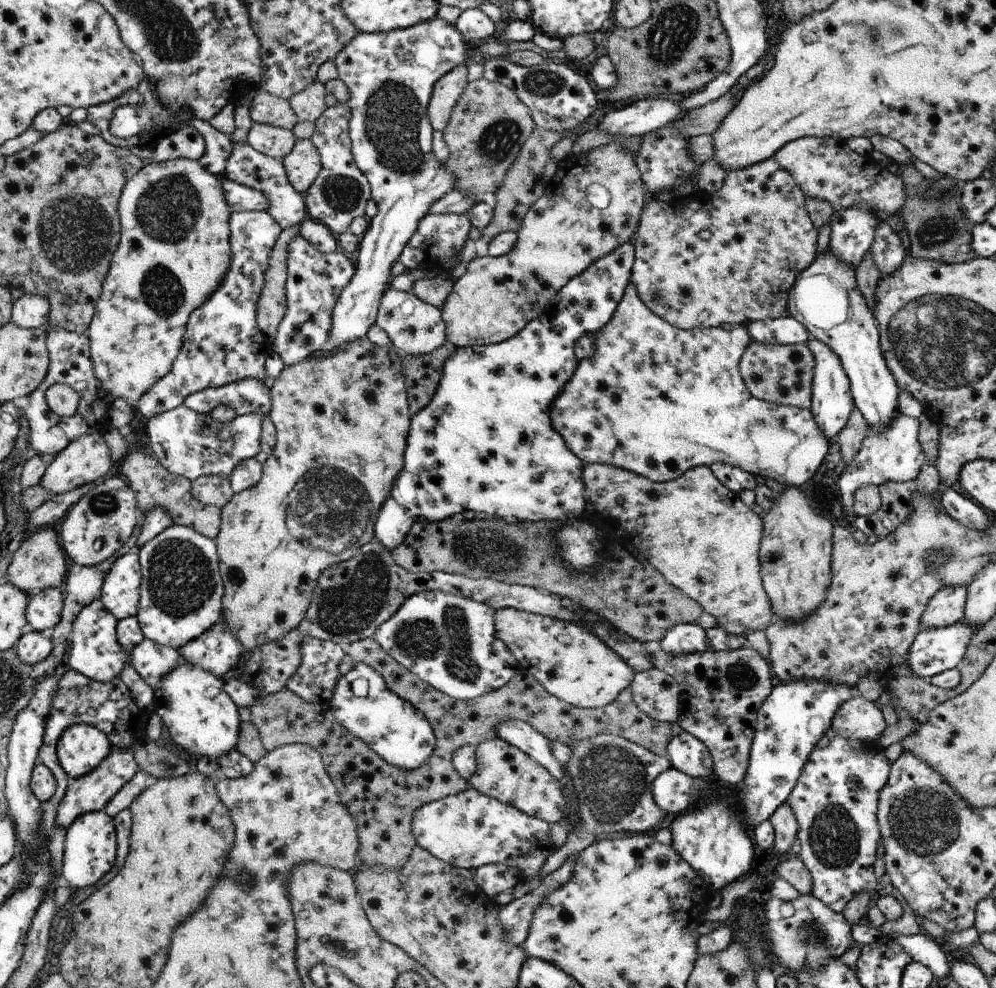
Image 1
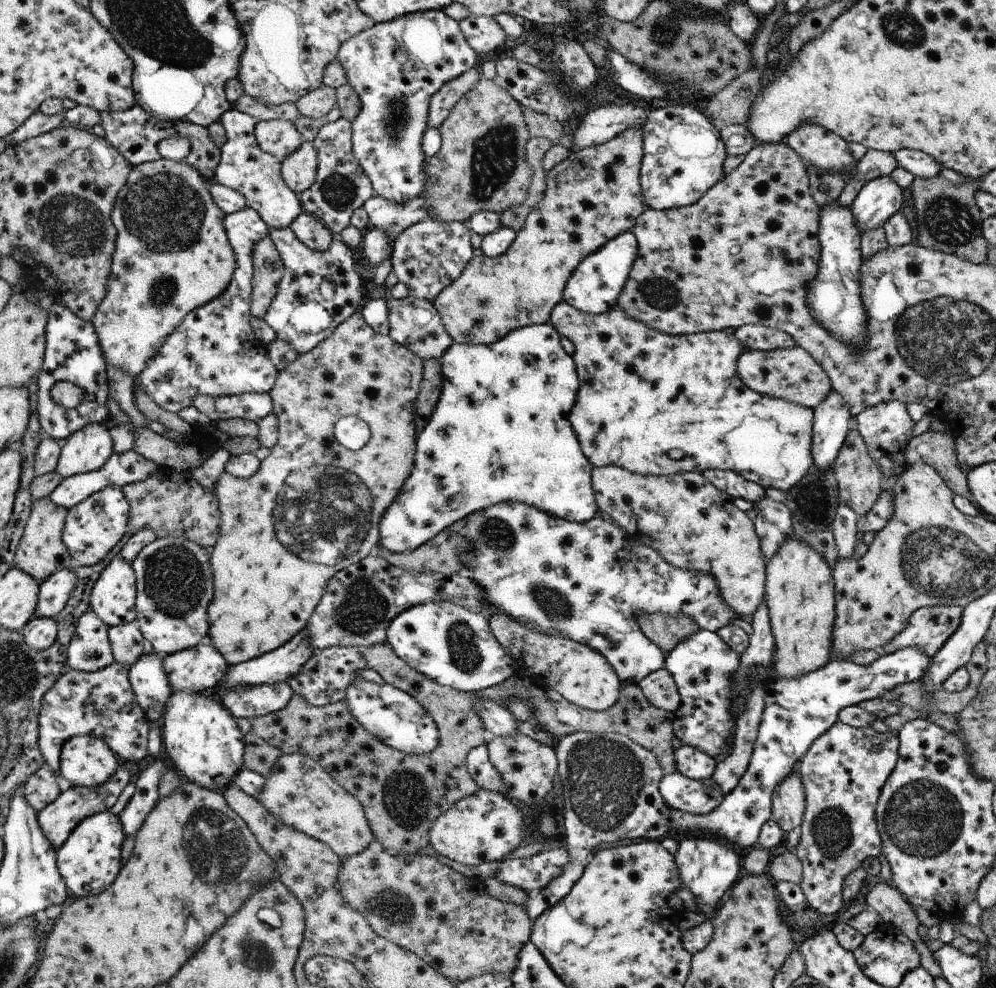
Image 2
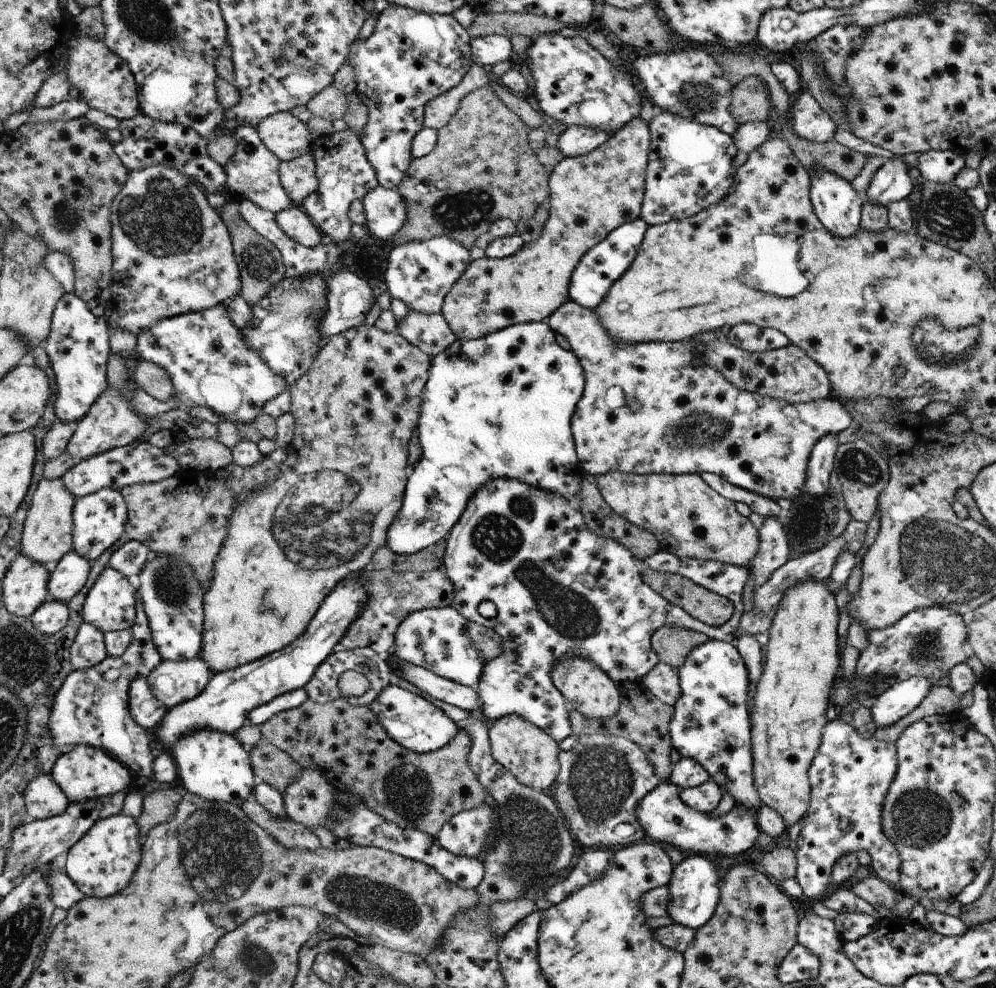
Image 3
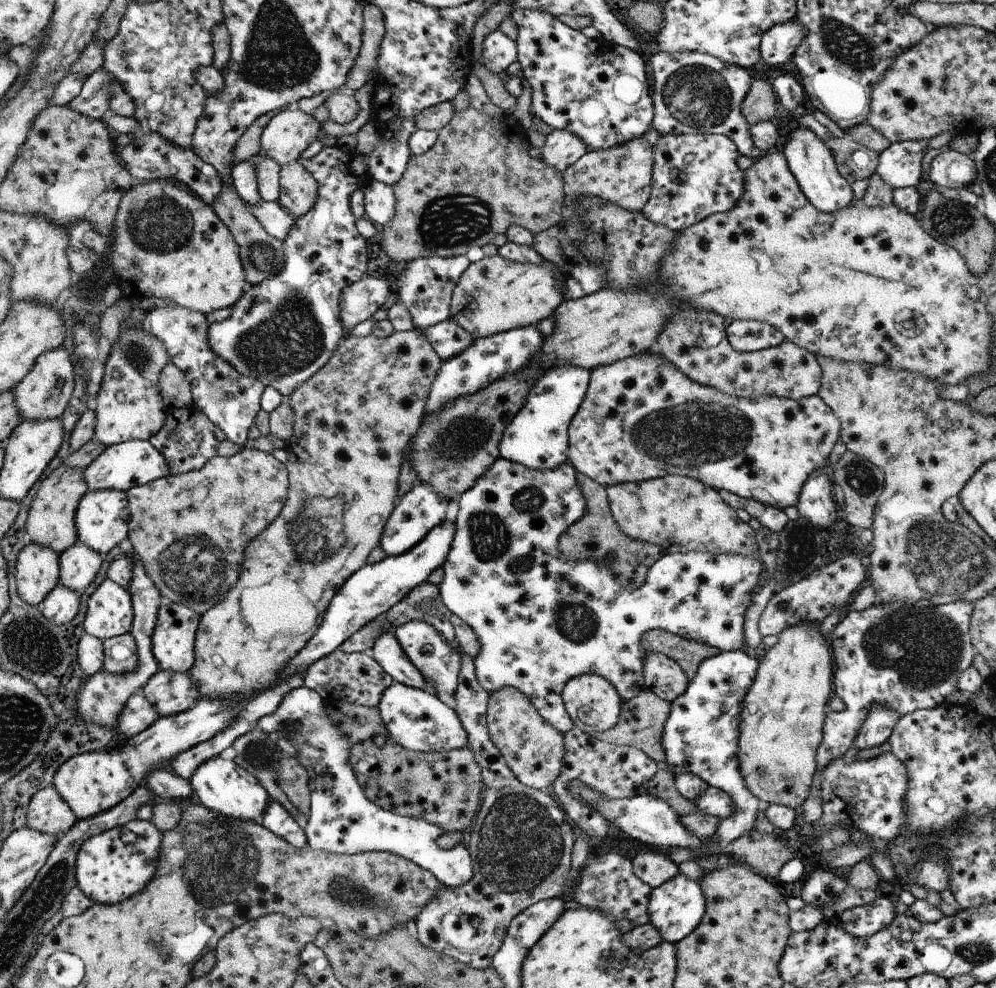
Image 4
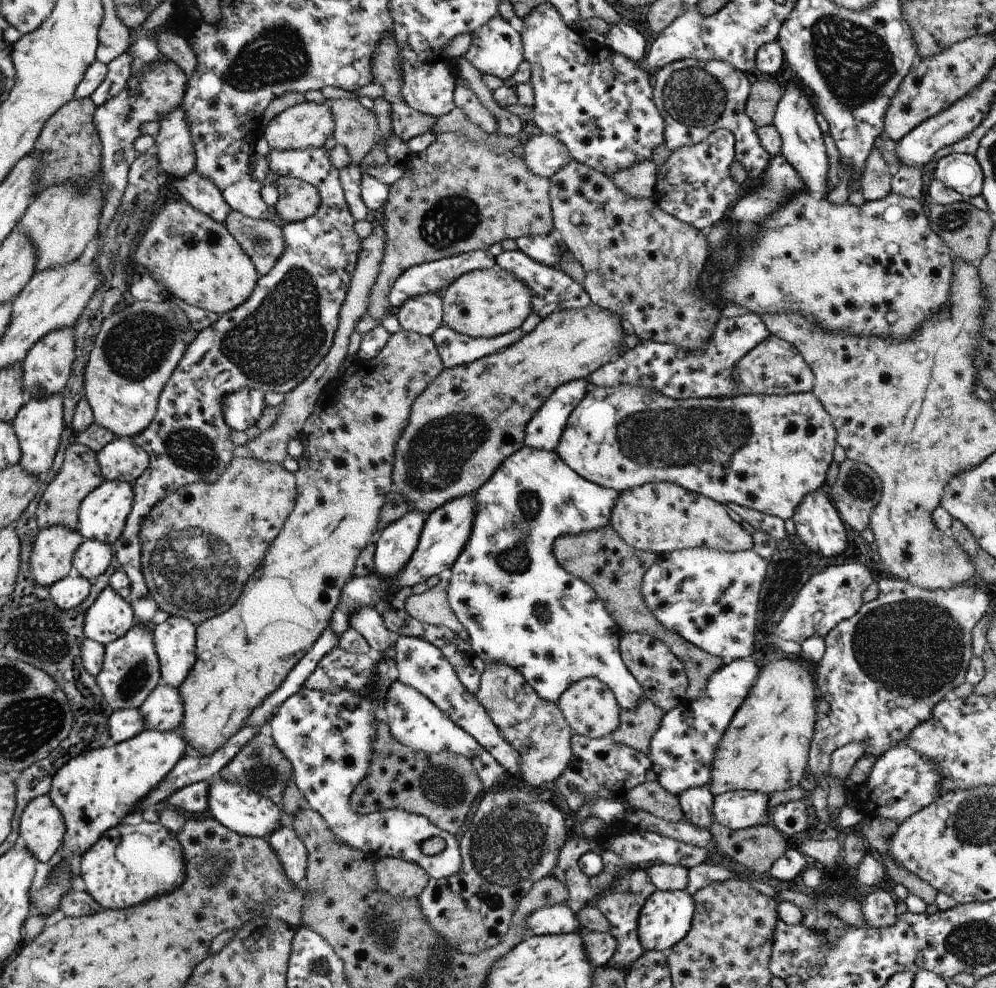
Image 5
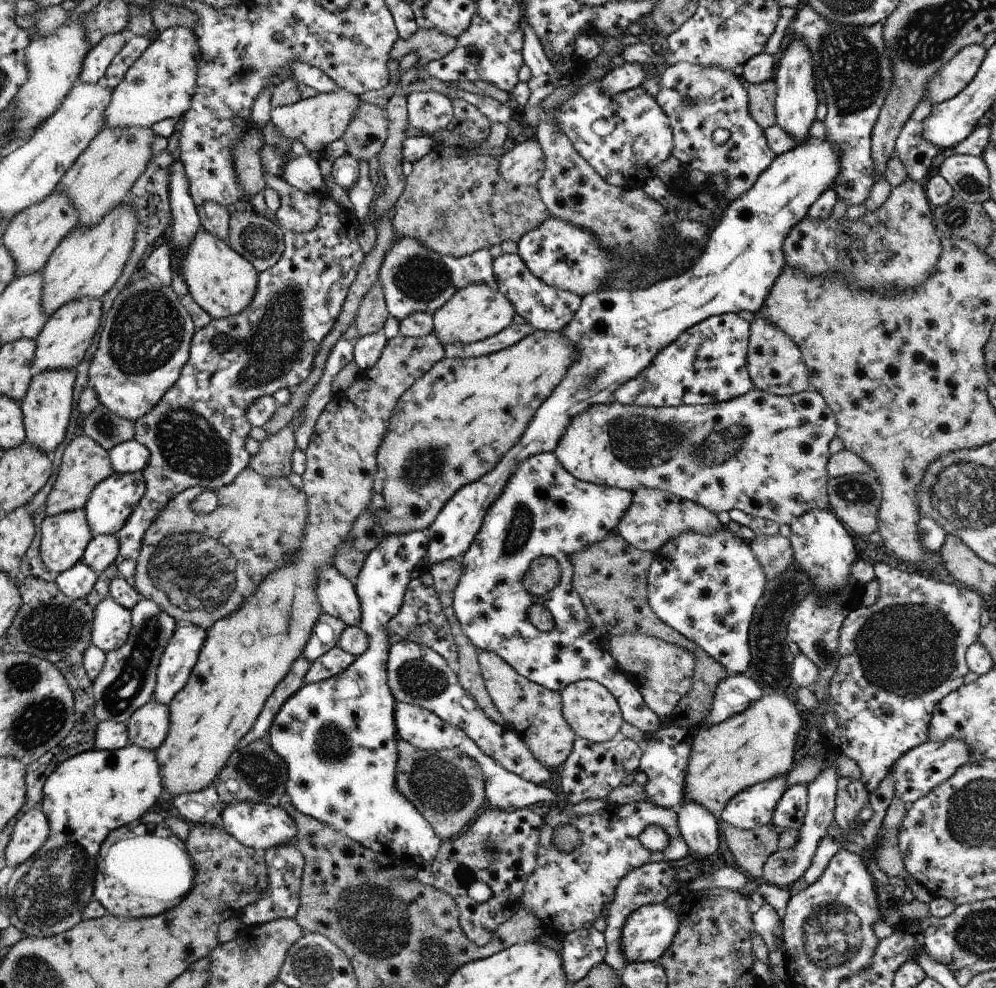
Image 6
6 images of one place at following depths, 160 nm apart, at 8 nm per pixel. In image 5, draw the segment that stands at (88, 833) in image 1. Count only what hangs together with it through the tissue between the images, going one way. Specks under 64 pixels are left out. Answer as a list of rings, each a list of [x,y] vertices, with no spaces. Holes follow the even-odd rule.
[[[133,814],[114,828],[109,828],[105,835],[98,839],[79,862],[79,872],[84,880],[87,893],[101,906],[102,909],[127,909],[153,898],[174,892],[186,876],[184,849],[174,833],[164,825],[149,823],[142,814]]]

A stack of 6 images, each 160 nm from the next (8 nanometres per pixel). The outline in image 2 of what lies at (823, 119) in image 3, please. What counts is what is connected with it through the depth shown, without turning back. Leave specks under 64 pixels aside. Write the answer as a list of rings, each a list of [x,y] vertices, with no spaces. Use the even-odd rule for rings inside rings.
[[[804,123],[786,136],[784,141],[803,158],[808,168],[846,173],[847,182],[855,173],[857,162],[853,161],[847,142],[819,124]]]

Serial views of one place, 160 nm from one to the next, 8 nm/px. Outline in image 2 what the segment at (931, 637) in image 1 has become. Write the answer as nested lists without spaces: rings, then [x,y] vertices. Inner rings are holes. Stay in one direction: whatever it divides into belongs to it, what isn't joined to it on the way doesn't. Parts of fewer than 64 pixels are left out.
[[[908,647],[894,651],[889,655],[878,657],[874,663],[868,666],[859,665],[852,660],[832,659],[817,671],[806,673],[798,678],[783,679],[776,673],[771,674],[768,682],[765,682],[765,711],[758,729],[758,736],[754,745],[754,752],[749,760],[746,772],[742,775],[736,788],[723,797],[723,801],[712,812],[705,815],[685,813],[678,809],[670,809],[669,825],[674,834],[680,832],[704,832],[706,836],[716,836],[730,842],[740,848],[748,848],[756,844],[761,828],[771,818],[771,798],[774,788],[782,779],[785,779],[794,769],[796,764],[806,754],[811,744],[820,735],[823,735],[836,721],[842,709],[860,704],[862,700],[872,700],[886,696],[893,688],[921,680],[926,669],[931,665],[931,658],[914,647]]]

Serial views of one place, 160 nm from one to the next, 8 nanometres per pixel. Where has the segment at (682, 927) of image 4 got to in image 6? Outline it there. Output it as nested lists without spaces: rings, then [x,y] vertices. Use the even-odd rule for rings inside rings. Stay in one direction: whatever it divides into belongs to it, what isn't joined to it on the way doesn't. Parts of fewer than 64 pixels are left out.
[[[664,903],[649,904],[634,911],[621,930],[621,951],[628,963],[656,961],[666,952],[678,930],[677,910]]]

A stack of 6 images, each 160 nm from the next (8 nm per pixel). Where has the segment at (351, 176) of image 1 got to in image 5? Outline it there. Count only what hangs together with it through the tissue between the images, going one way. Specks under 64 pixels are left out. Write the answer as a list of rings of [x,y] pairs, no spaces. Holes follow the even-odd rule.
[[[325,146],[314,150],[272,150],[268,154],[268,166],[271,174],[300,178],[316,186],[321,194],[321,207],[314,216],[307,220],[294,223],[281,223],[285,236],[285,253],[276,267],[268,275],[262,276],[254,288],[253,295],[234,311],[219,316],[219,321],[209,325],[204,331],[196,334],[192,344],[188,345],[185,357],[169,379],[168,386],[161,392],[160,406],[157,408],[156,419],[141,435],[131,438],[149,453],[149,470],[132,484],[136,491],[136,502],[132,514],[126,523],[125,532],[120,539],[112,544],[120,569],[130,578],[130,595],[128,602],[133,606],[136,622],[153,626],[154,615],[161,606],[154,600],[146,585],[142,573],[141,528],[145,525],[146,516],[170,492],[178,488],[202,482],[214,484],[221,479],[222,472],[233,463],[236,446],[230,440],[230,426],[225,422],[222,404],[230,392],[238,392],[242,388],[260,390],[262,393],[274,392],[285,396],[305,382],[317,369],[318,364],[329,355],[333,346],[337,329],[340,327],[341,308],[352,287],[353,273],[360,262],[360,236],[354,231],[354,216],[346,201],[345,188],[341,182],[341,170],[330,161],[330,151]]]

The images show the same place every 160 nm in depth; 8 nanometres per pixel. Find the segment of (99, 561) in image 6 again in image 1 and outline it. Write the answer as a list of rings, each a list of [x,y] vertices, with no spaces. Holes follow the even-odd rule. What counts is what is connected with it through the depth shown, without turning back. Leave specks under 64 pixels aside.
[[[50,587],[31,596],[28,602],[28,629],[48,633],[61,622],[65,595],[63,588]]]

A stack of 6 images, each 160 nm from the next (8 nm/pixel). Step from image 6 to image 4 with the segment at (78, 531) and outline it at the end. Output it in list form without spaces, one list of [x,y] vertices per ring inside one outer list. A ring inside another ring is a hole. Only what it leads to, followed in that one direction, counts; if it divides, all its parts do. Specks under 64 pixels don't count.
[[[30,543],[18,553],[17,592],[28,604],[40,604],[59,583],[61,554],[50,545]]]

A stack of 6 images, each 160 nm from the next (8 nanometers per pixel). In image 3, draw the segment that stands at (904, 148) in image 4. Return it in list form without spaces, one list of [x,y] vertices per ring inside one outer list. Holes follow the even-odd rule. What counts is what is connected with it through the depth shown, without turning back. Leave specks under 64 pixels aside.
[[[902,157],[886,159],[873,174],[870,186],[863,196],[871,203],[884,205],[886,208],[893,202],[906,199],[914,188],[914,181],[908,173],[910,169]]]

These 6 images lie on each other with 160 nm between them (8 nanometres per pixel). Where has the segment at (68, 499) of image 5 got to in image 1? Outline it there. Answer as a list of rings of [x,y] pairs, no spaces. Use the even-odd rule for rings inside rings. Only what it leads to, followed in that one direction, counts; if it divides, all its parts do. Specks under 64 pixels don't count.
[[[42,527],[25,537],[13,556],[5,580],[25,590],[31,597],[50,587],[63,588],[68,578],[68,565],[65,549],[61,547],[60,534],[53,527]]]

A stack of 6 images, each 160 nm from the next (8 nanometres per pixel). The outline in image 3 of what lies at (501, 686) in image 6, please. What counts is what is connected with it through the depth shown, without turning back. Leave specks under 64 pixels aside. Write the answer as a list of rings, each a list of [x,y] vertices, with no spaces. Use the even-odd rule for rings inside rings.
[[[517,714],[493,719],[489,727],[489,739],[492,741],[493,756],[501,765],[505,765],[523,785],[542,791],[550,788],[554,780],[557,780],[556,776],[561,770],[560,744],[554,740],[553,736],[529,720]]]

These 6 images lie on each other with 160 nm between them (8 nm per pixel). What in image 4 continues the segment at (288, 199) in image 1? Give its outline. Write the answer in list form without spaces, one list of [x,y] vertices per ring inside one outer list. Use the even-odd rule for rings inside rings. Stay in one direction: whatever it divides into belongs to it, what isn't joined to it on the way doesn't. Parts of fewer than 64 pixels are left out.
[[[261,150],[260,153],[248,158],[257,172],[257,191],[262,199],[277,202],[279,197],[279,172],[281,166]]]

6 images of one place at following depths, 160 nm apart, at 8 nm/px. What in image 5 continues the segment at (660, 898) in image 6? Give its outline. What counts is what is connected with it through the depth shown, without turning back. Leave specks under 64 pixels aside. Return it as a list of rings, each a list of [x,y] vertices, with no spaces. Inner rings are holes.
[[[635,866],[628,875],[631,879],[631,887],[628,892],[622,894],[622,892],[614,891],[611,887],[611,889],[603,891],[592,903],[606,916],[610,923],[609,933],[616,938],[616,952],[607,964],[610,967],[622,970],[628,968],[645,952],[642,944],[640,944],[640,938],[638,938],[638,918],[640,918],[640,912],[646,900],[649,900],[649,897],[657,890],[656,886],[650,881],[648,874],[644,872],[643,866]]]

